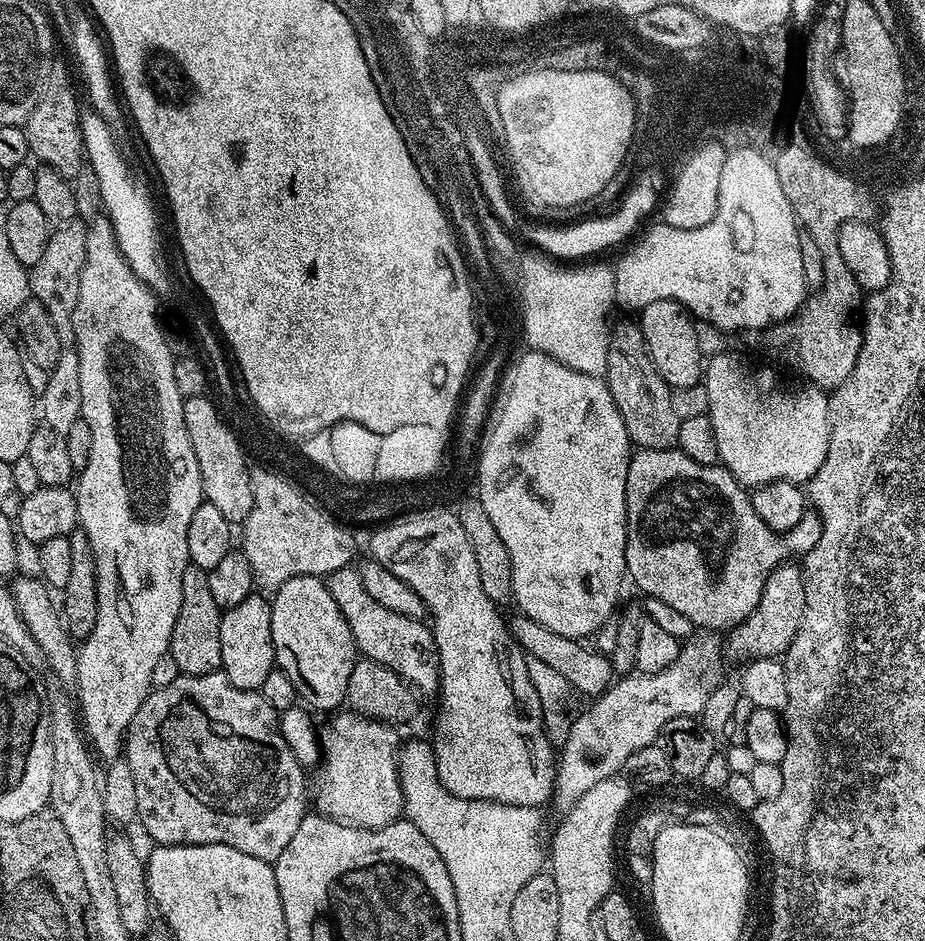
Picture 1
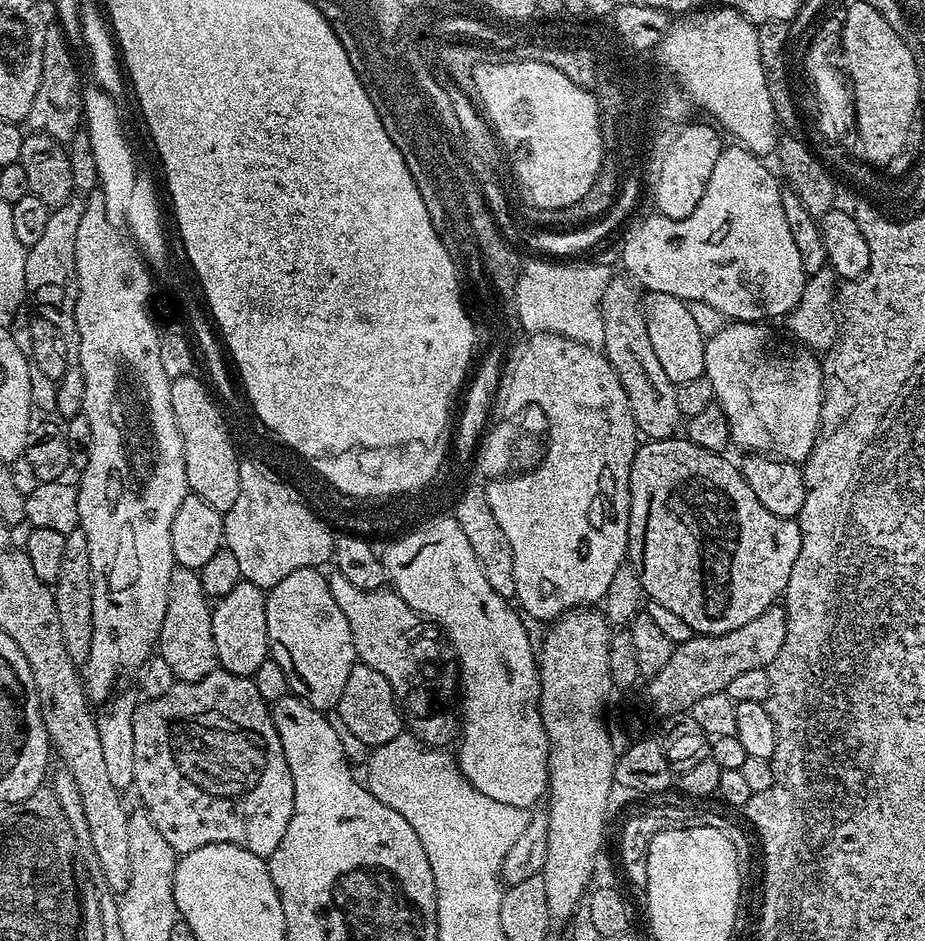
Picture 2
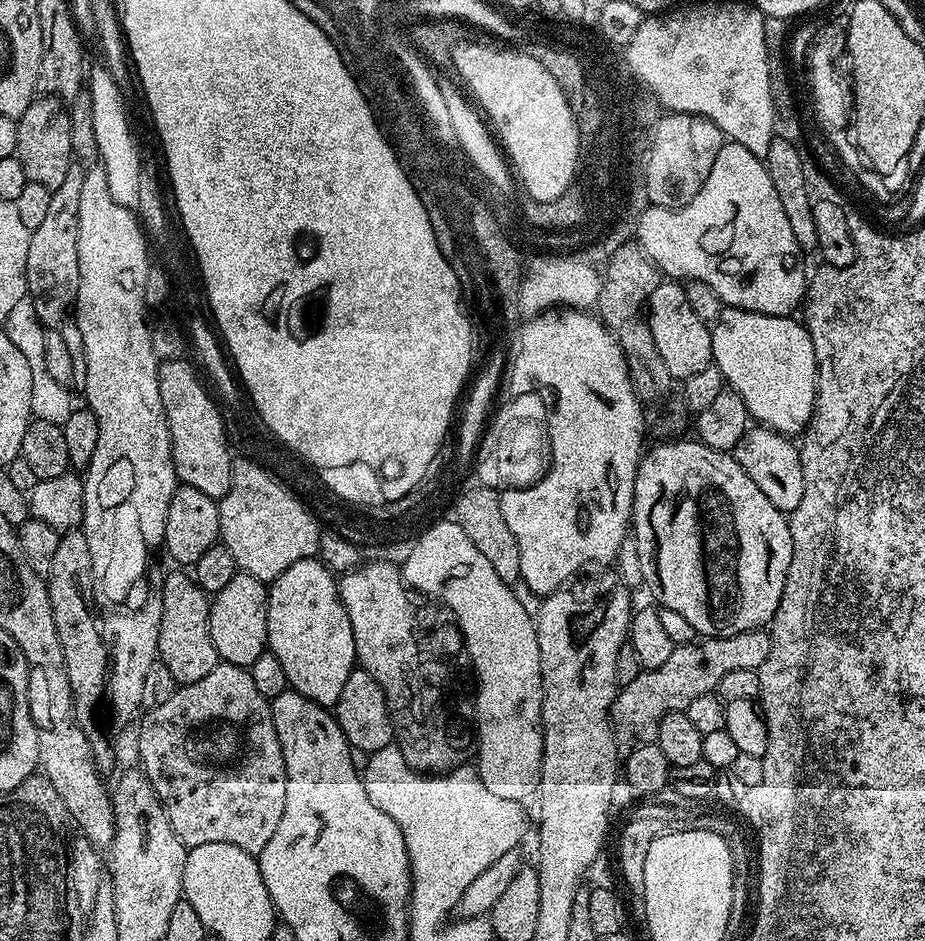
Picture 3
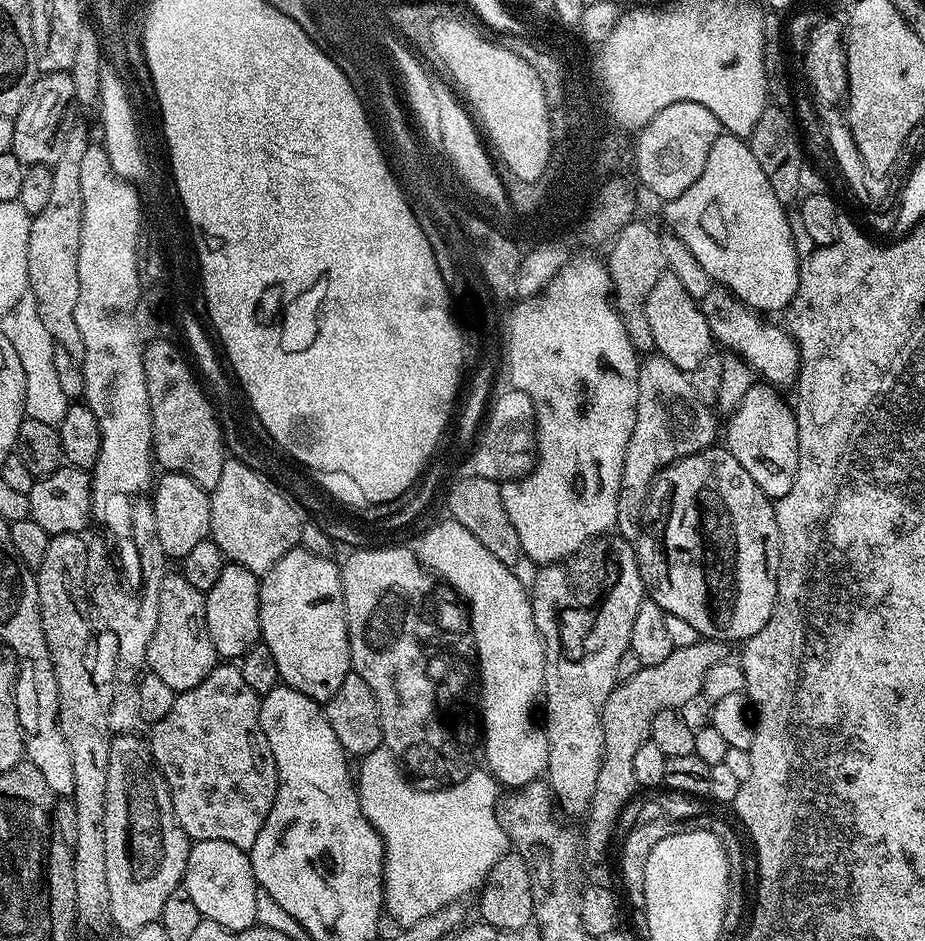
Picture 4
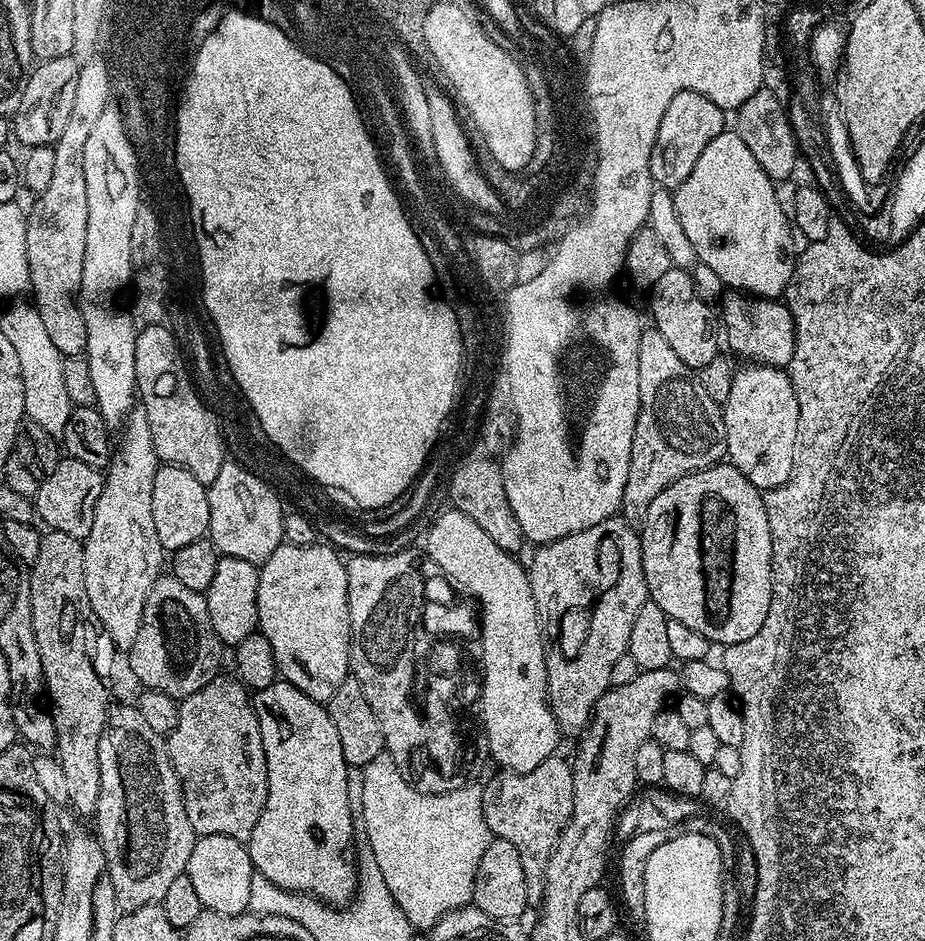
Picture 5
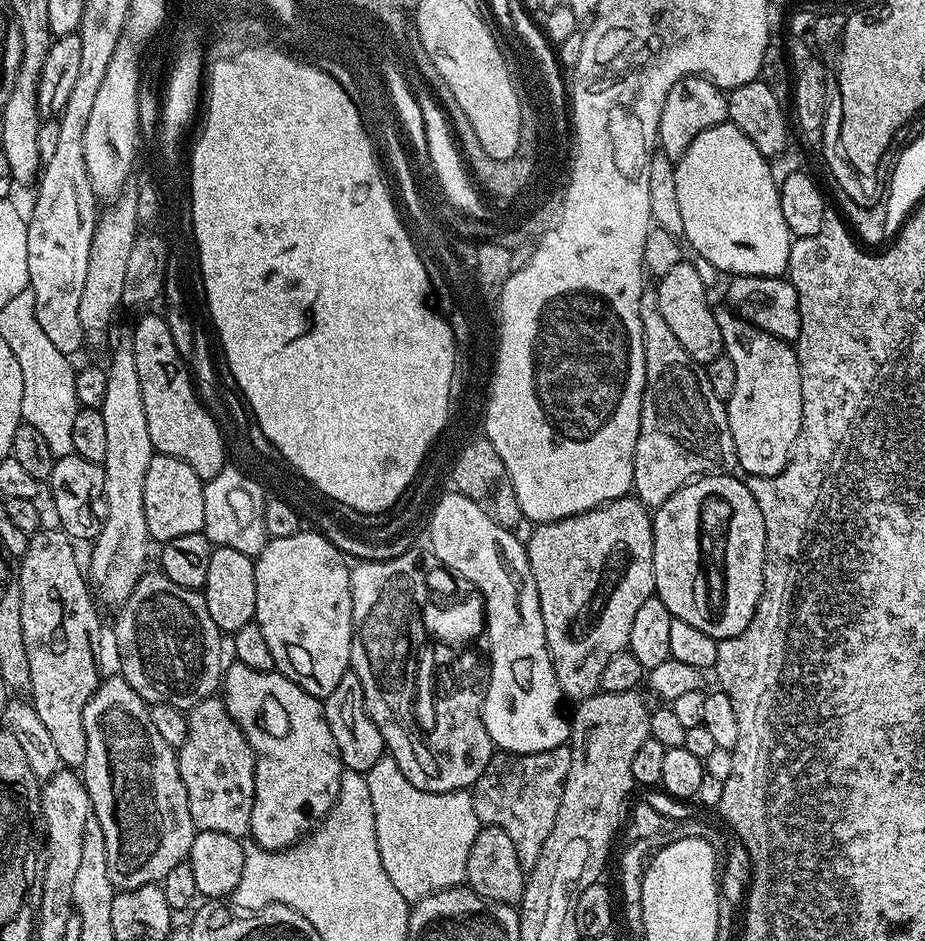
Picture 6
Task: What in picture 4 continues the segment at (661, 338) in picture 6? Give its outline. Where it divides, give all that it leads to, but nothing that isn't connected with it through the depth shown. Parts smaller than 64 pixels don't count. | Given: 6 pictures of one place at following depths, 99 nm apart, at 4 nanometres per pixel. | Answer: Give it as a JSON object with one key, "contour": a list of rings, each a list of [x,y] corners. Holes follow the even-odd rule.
{"contour":[[[652,354],[640,365],[638,374],[638,410],[634,434],[626,446],[626,458],[620,479],[620,497],[615,531],[629,542],[639,541],[644,529],[644,503],[652,486],[652,479],[675,460],[705,452],[716,440],[716,416],[707,404],[694,394],[692,377],[678,370],[665,356]]]}

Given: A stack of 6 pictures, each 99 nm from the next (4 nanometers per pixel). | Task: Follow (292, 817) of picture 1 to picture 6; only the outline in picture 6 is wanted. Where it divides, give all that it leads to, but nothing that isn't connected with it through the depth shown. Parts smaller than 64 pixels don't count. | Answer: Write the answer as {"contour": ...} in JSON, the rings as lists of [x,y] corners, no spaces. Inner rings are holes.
{"contour":[[[219,695],[207,696],[202,702],[195,704],[187,717],[186,742],[182,742],[178,749],[176,761],[178,774],[182,774],[182,786],[186,786],[190,818],[201,832],[247,837],[250,833],[250,814],[256,801],[256,755],[252,753],[250,742],[234,722],[234,718],[230,718]]]}

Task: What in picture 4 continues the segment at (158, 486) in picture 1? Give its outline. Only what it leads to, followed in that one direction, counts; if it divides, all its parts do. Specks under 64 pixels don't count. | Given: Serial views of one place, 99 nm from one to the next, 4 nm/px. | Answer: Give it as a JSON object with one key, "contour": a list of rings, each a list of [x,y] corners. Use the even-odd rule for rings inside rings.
{"contour":[[[90,146],[86,150],[86,155],[82,158],[81,177],[82,238],[78,242],[78,306],[74,306],[74,322],[78,326],[78,331],[82,334],[82,346],[84,347],[84,359],[82,361],[84,370],[83,399],[86,401],[88,408],[94,410],[94,418],[98,418],[98,426],[102,434],[102,450],[98,454],[98,462],[90,470],[92,478],[92,518],[97,525],[100,523],[110,535],[117,536],[120,539],[116,544],[116,552],[114,548],[114,560],[118,565],[118,572],[122,577],[123,583],[129,589],[136,590],[141,585],[140,559],[138,558],[136,544],[129,538],[132,535],[132,506],[137,497],[144,494],[144,491],[147,493],[154,484],[154,475],[152,476],[152,468],[154,469],[152,415],[150,414],[150,394],[146,390],[146,370],[144,369],[144,349],[146,344],[145,341],[141,340],[136,329],[136,305],[140,303],[142,295],[142,285],[140,283],[140,275],[138,274],[138,250],[140,249],[140,241],[142,239],[142,233],[140,233],[140,208],[142,210],[142,201],[135,183],[127,182],[111,168],[110,158],[104,146],[98,146],[98,148],[96,146]]]}

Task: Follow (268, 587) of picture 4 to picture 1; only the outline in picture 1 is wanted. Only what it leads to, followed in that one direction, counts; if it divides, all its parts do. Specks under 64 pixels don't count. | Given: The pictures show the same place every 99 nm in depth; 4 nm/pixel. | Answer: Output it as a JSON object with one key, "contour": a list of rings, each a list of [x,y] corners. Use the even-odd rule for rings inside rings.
{"contour":[[[318,576],[290,578],[290,582],[275,589],[271,601],[272,637],[279,671],[294,682],[297,697],[309,709],[317,713],[339,709],[347,701],[350,673],[358,653],[354,634],[350,634],[338,602],[330,598],[327,583]]]}

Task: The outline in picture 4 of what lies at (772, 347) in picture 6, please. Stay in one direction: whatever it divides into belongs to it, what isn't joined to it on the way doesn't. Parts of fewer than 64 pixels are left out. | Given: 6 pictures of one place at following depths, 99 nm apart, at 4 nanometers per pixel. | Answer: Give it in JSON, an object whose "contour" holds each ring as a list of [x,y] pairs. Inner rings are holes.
{"contour":[[[764,382],[753,383],[750,390],[746,390],[746,398],[736,407],[728,417],[728,441],[726,447],[738,462],[742,462],[742,470],[754,478],[754,482],[773,501],[778,501],[786,494],[790,494],[790,486],[794,486],[794,478],[798,470],[798,426],[795,411],[783,400],[777,389]]]}

